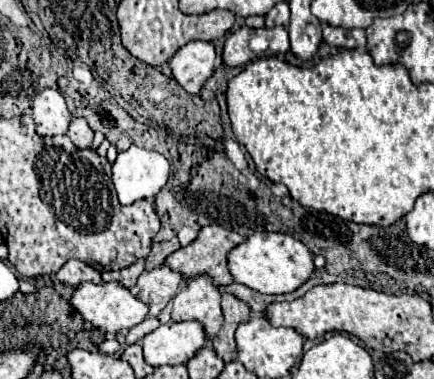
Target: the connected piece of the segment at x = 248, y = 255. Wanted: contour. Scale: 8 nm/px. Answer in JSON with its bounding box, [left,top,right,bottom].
[229,232,315,294]

